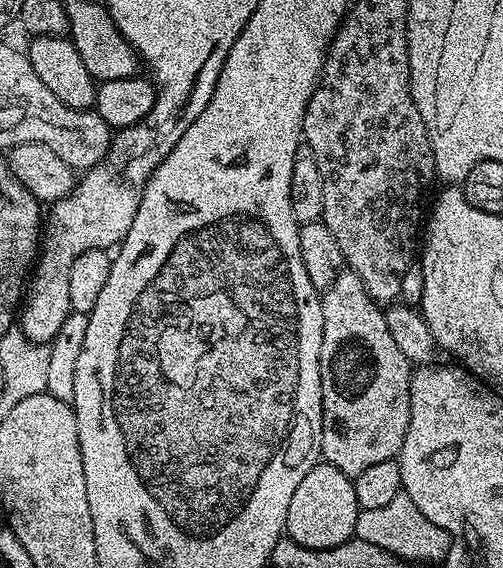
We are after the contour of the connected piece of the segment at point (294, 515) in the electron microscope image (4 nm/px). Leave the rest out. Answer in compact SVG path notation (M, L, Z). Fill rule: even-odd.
M321 461L313 465L291 497L285 520L286 534L307 548L335 547L353 537L360 510L352 478L343 475L334 465Z

